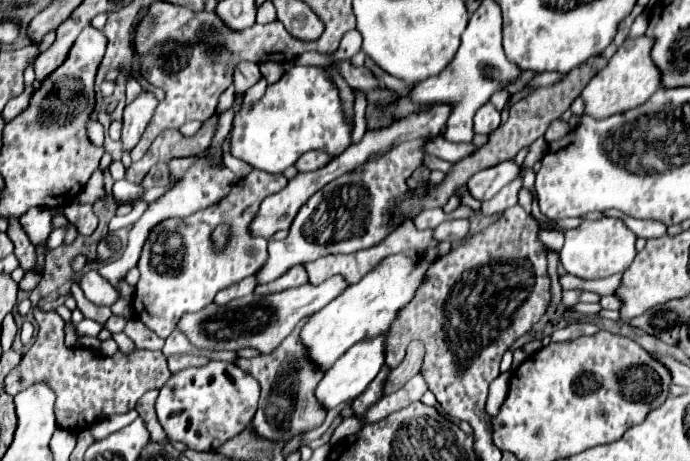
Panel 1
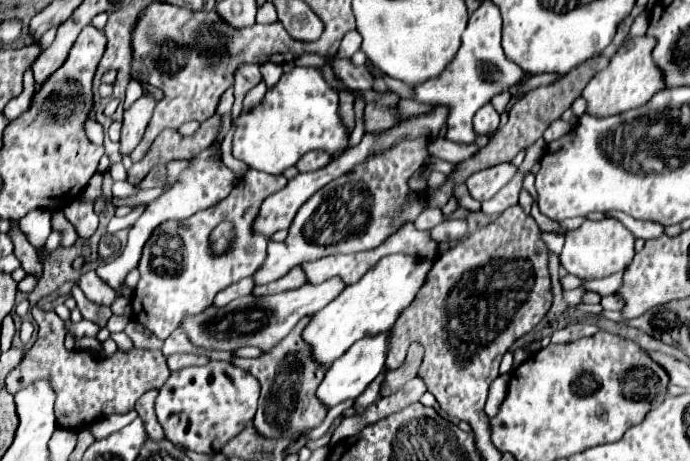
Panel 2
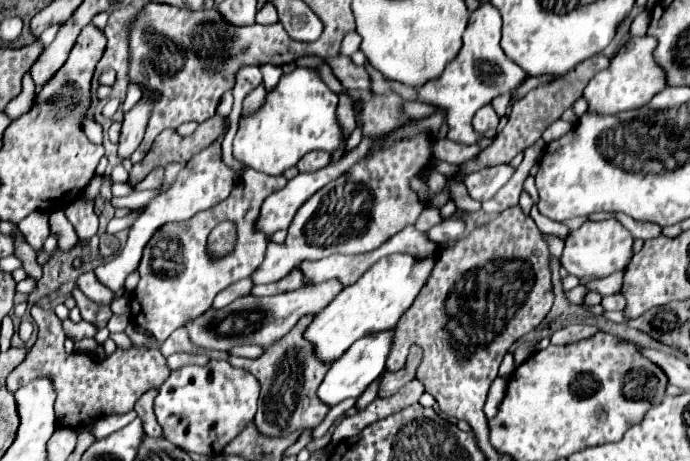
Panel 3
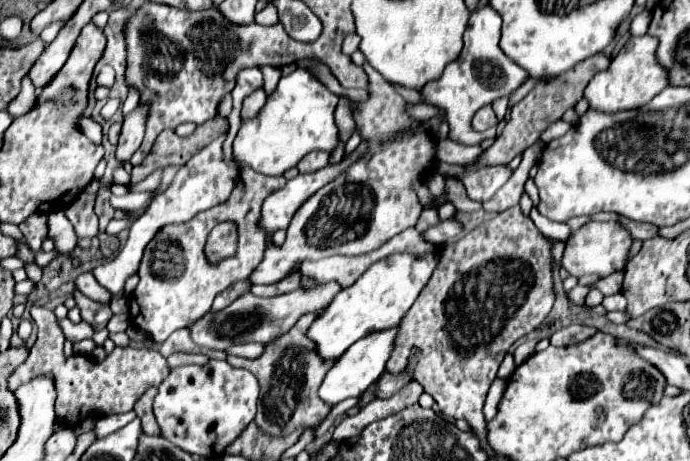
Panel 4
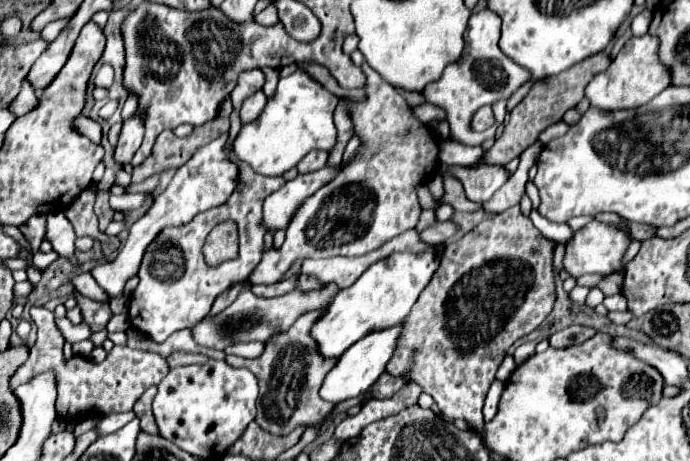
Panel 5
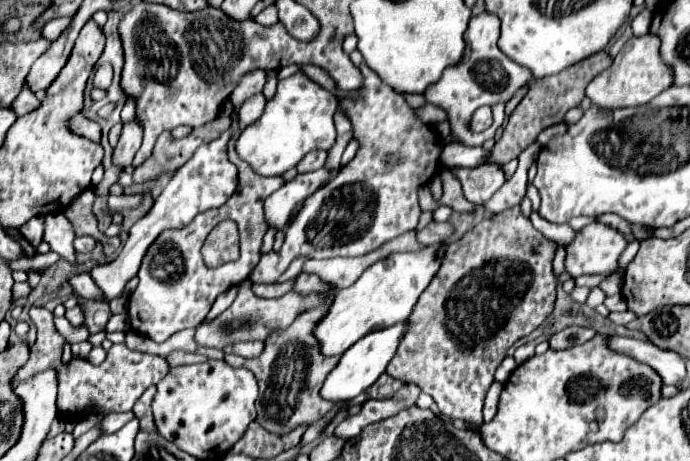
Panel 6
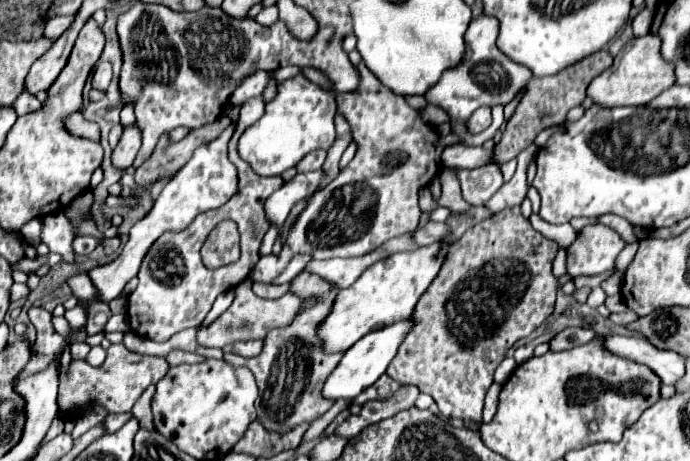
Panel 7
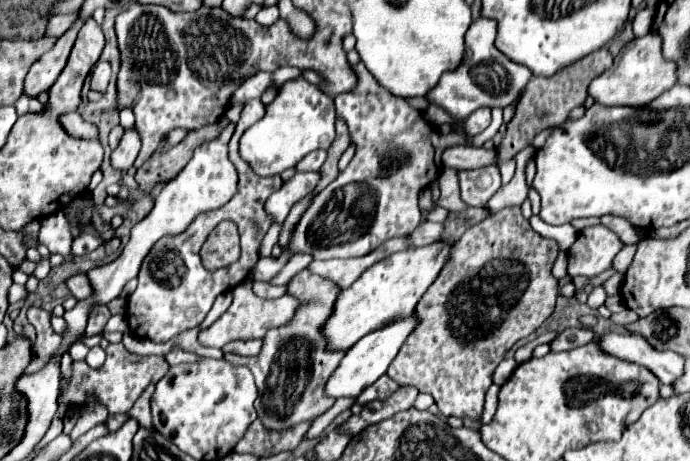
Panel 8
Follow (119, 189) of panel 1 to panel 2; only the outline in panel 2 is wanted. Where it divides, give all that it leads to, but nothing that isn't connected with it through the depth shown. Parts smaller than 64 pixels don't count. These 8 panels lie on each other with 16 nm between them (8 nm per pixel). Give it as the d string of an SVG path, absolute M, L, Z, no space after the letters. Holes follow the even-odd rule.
M114 182L114 186L112 186L112 194L118 196L118 198L130 196L130 194L134 194L134 192L138 192L138 190L136 190L136 186L130 184L130 182Z

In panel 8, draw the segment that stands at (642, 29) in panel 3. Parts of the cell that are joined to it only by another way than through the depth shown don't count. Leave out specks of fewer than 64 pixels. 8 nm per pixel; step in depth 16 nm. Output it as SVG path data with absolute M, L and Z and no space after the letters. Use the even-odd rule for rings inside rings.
M644 8L636 14L632 26L634 26L634 36L644 36L652 30L652 20L654 20L654 10Z

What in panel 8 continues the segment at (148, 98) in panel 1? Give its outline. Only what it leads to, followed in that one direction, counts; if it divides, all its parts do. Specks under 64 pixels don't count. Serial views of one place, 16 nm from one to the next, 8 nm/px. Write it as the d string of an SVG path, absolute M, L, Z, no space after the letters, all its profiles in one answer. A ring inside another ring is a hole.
M128 130L124 134L124 138L120 140L118 148L112 152L112 168L126 172L128 168L132 168L136 156L140 152L140 138L136 130Z

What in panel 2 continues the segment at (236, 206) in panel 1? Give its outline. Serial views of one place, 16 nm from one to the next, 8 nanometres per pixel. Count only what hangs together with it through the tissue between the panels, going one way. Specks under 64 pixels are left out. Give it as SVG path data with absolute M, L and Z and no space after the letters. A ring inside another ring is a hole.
M248 170L232 188L230 196L220 204L198 212L196 216L182 222L168 222L156 228L152 240L144 246L138 270L140 282L130 300L134 320L150 330L156 338L166 340L184 320L184 316L196 316L204 312L214 296L228 288L230 284L252 276L266 258L268 240L252 230L252 222L258 216L260 204L266 196L282 190L286 186L284 176L268 176L264 172ZM220 222L232 222L236 238L232 250L224 256L214 256L210 252L208 236Z

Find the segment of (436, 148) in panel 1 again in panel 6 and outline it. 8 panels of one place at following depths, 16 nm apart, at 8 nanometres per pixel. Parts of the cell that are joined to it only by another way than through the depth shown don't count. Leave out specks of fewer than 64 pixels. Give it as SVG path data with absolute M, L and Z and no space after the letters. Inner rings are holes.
M448 144L442 150L442 164L448 168L478 168L488 162L488 150L472 148L466 144Z

